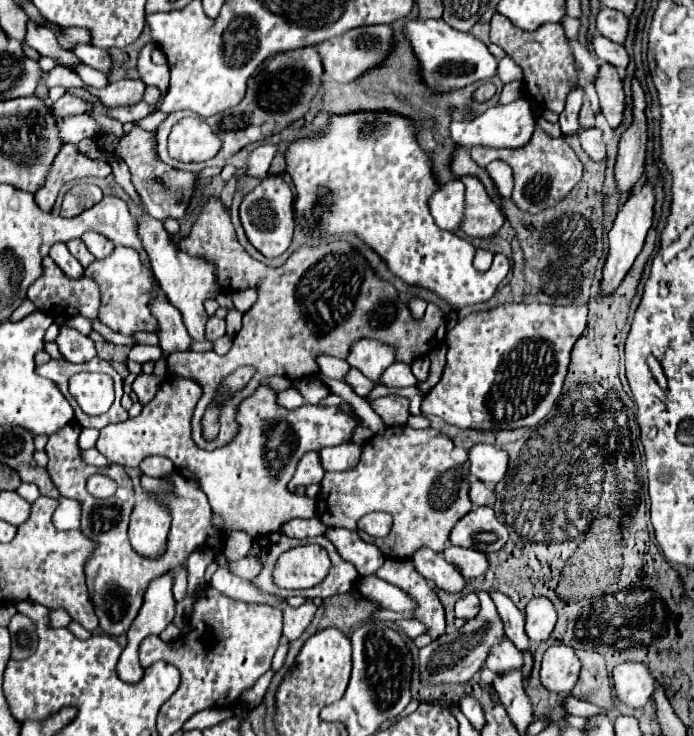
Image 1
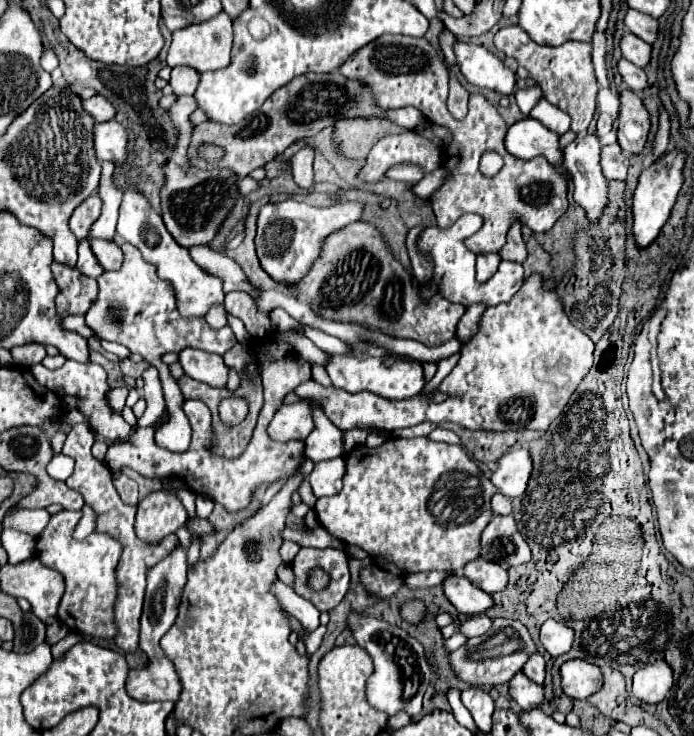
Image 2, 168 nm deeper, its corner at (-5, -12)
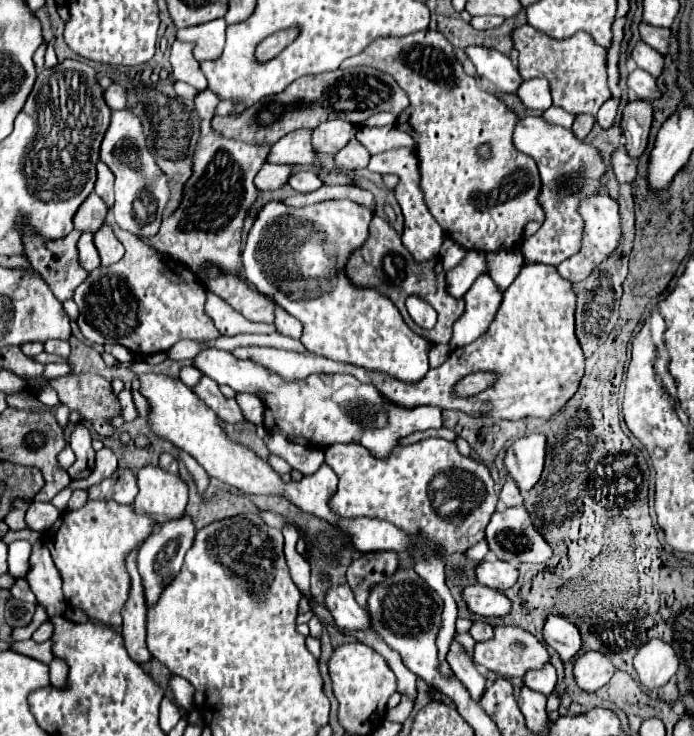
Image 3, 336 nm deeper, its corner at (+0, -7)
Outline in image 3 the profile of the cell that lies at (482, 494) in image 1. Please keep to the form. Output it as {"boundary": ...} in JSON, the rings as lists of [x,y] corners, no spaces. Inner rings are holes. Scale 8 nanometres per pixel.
{"boundary":[[[512,479],[506,481],[506,485],[502,487],[498,497],[500,497],[500,505],[504,505],[504,507],[522,505],[522,495],[520,495],[520,491],[518,491],[518,487],[516,487],[516,483]]]}

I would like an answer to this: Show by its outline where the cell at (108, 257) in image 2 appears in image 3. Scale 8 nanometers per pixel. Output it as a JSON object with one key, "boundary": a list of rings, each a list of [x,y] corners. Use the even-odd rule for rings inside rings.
{"boundary":[[[104,223],[96,233],[94,233],[94,245],[100,253],[100,259],[102,259],[102,265],[114,265],[122,259],[124,255],[124,247],[122,243],[114,237],[112,233],[112,227],[108,223]]]}

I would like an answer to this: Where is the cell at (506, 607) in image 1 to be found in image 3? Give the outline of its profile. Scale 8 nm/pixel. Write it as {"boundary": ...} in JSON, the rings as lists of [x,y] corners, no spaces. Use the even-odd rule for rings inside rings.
{"boundary":[[[546,663],[546,667],[526,671],[524,685],[534,689],[534,691],[540,691],[544,695],[550,695],[554,691],[554,685],[556,685],[556,669],[550,663]]]}

